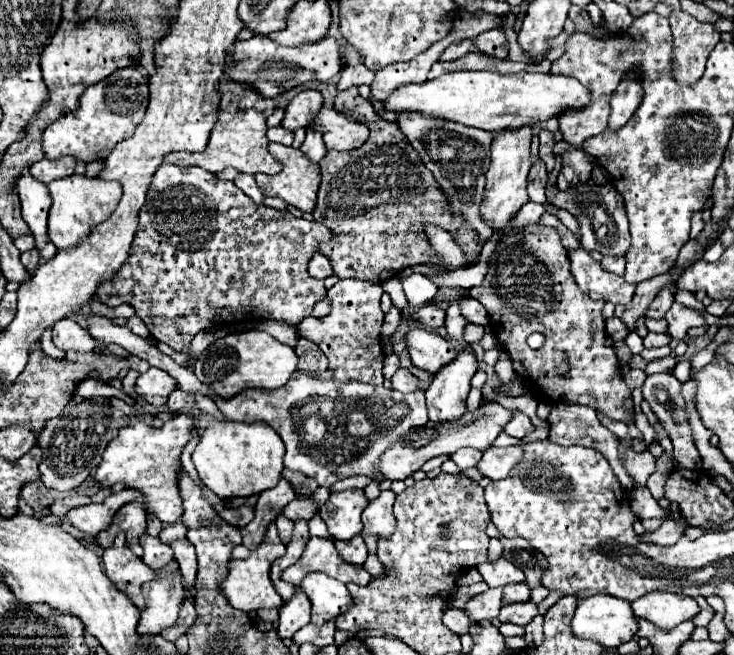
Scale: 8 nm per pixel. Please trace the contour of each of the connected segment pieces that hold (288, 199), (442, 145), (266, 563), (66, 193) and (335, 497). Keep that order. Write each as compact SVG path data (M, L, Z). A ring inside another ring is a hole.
M269 143L269 151L275 159L279 159L283 163L283 171L275 177L269 177L269 175L255 175L257 179L257 185L259 189L263 191L265 197L279 197L283 199L285 203L291 203L295 205L297 209L301 211L307 211L311 213L315 209L315 203L317 203L317 189L319 189L319 183L321 183L321 171L319 171L319 165L313 165L305 153L301 149L293 149L293 147L285 147L285 145L279 145L279 143Z
M397 111L397 127L415 147L425 167L435 175L445 197L449 199L451 211L463 215L465 221L475 227L481 239L487 241L493 231L479 217L479 207L485 191L485 173L489 169L489 145L493 143L495 135L483 129L473 129L461 123L451 123L413 111Z
M271 523L267 527L267 533L265 533L265 539L263 543L251 553L249 559L239 559L239 561L231 561L231 567L229 567L229 573L227 577L221 581L221 589L225 591L225 597L229 597L229 603L235 607L235 609L241 609L241 611L257 611L257 609L277 609L281 607L281 597L277 595L277 591L273 591L273 583L269 579L269 569L273 565L273 561L277 557L285 555L285 545L281 543L279 535L277 535L277 527L275 523Z
M71 175L69 179L59 179L49 183L49 195L53 199L53 205L49 209L49 239L57 249L67 249L77 243L81 243L89 231L105 221L117 207L123 187L117 181L105 181L105 179L91 179L85 175Z
M345 489L331 493L325 505L319 509L321 519L327 523L327 531L333 539L351 539L361 533L361 513L367 507L363 489Z

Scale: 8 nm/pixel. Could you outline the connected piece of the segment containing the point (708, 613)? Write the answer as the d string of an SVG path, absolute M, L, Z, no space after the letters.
M697 597L697 603L699 603L699 607L701 607L701 611L699 611L699 615L697 615L697 619L699 619L697 625L707 625L707 623L711 621L711 617L713 617L715 611L713 611L711 605L705 603L705 597Z

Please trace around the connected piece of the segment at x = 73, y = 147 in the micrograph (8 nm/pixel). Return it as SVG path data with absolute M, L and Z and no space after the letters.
M127 67L115 71L107 79L87 87L79 97L79 109L71 115L61 117L53 125L49 125L43 133L43 151L47 159L59 159L71 155L79 161L91 163L97 159L105 159L109 151L129 139L135 127L141 123L149 101L147 77L141 75L135 67Z

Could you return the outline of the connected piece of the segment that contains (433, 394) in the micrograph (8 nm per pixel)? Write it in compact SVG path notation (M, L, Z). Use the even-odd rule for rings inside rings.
M459 351L453 363L445 365L429 387L427 407L429 421L453 423L467 411L465 401L471 389L471 377L477 371L477 359L471 351Z

